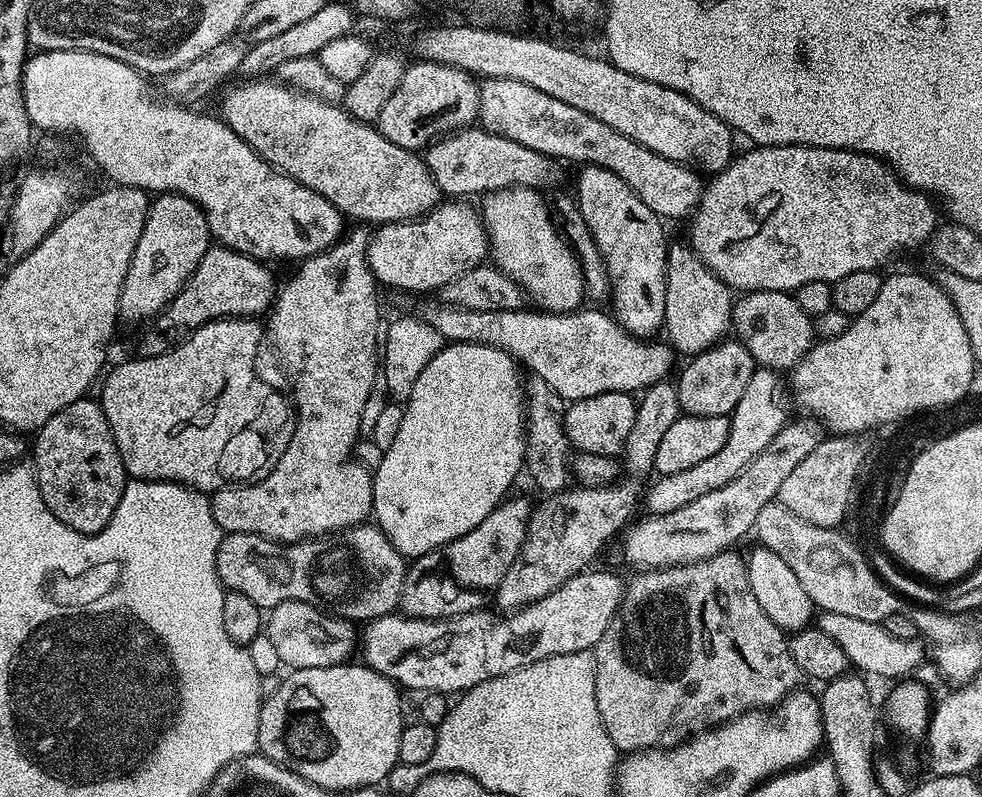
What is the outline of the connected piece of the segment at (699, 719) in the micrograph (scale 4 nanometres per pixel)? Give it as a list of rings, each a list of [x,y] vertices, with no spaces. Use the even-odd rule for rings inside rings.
[[[736,550],[719,552],[693,564],[679,564],[673,568],[650,568],[633,576],[636,577],[632,584],[630,580],[624,589],[624,600],[620,603],[619,610],[614,614],[610,626],[606,626],[606,634],[602,634],[594,649],[598,714],[602,714],[606,734],[610,734],[610,742],[614,742],[617,753],[641,752],[647,748],[676,748],[699,732],[718,728],[744,712],[771,709],[801,687],[802,673],[788,649],[788,636],[778,626],[774,626],[774,622],[766,618],[762,606],[758,606],[758,598],[754,598],[754,590],[750,590],[745,557],[739,556]]]

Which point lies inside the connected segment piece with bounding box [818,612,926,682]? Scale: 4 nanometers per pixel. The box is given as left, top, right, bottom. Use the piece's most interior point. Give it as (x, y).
(869, 646)

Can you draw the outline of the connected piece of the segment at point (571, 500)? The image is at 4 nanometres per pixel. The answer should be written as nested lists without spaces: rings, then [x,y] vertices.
[[[621,478],[616,483],[607,484],[601,488],[572,486],[563,492],[545,495],[544,501],[533,507],[532,516],[528,520],[528,536],[524,539],[524,545],[518,558],[514,558],[510,570],[506,570],[506,578],[502,578],[502,582],[496,587],[494,604],[496,600],[497,606],[495,605],[495,607],[497,609],[504,608],[500,610],[525,608],[527,604],[538,602],[538,598],[546,598],[546,594],[558,590],[558,586],[562,586],[562,582],[585,571],[591,565],[588,563],[603,550],[604,543],[611,536],[619,537],[625,531],[626,525],[633,519],[632,511],[636,508],[636,495],[639,492],[641,495],[642,484],[640,488],[638,481]]]

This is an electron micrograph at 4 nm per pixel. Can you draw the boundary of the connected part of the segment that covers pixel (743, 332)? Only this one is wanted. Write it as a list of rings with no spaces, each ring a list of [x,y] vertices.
[[[749,292],[741,295],[732,310],[732,328],[735,337],[750,350],[761,368],[791,370],[814,343],[813,317],[798,306],[795,295],[786,292]]]

